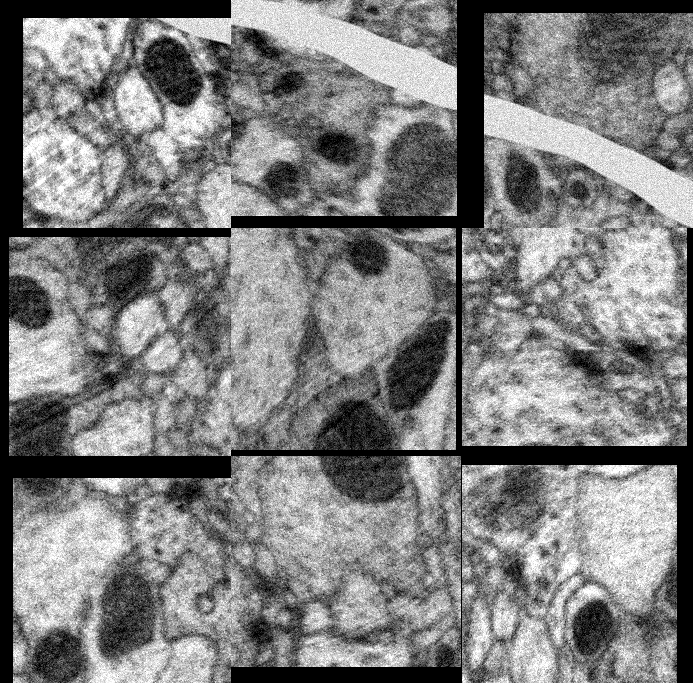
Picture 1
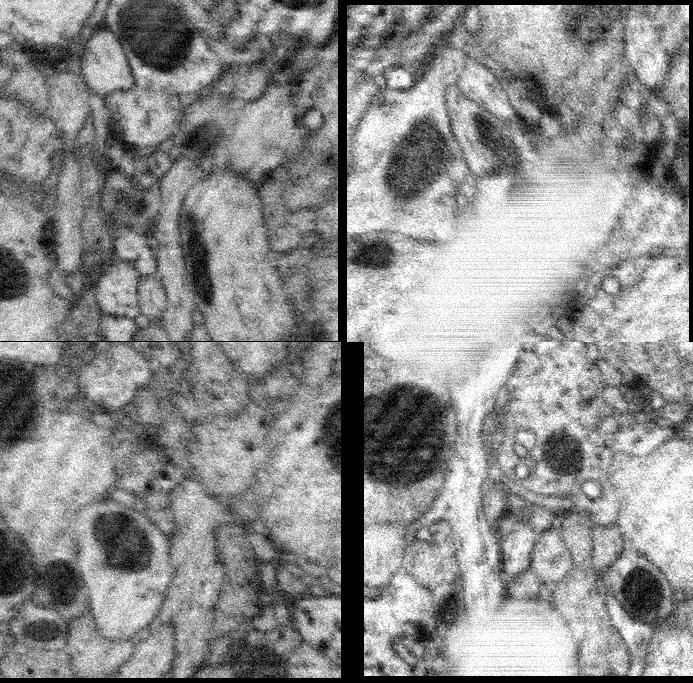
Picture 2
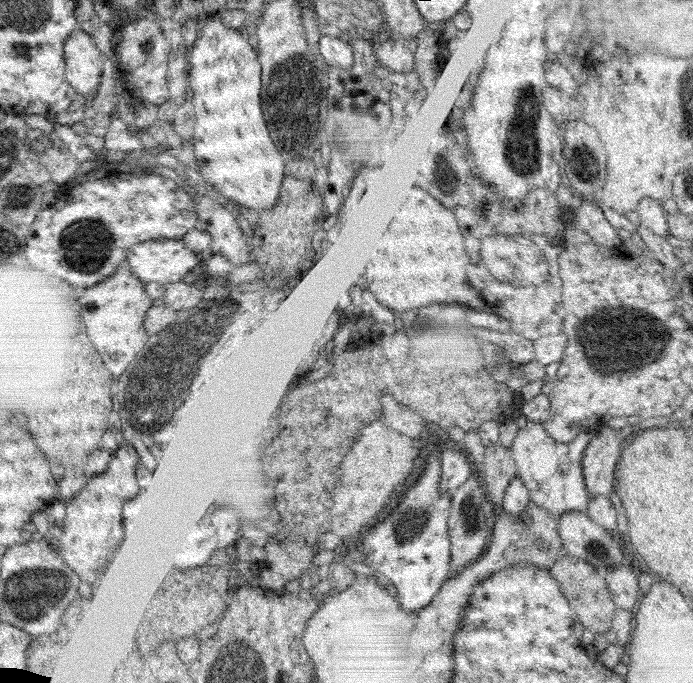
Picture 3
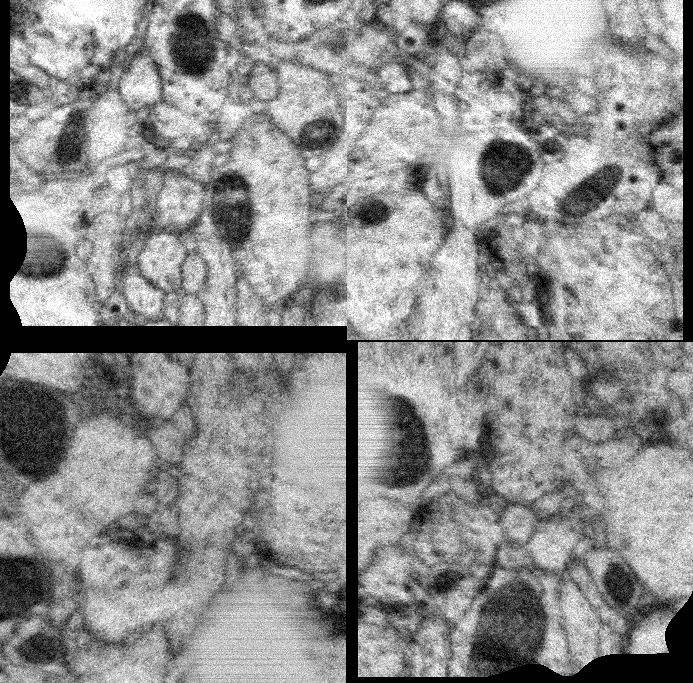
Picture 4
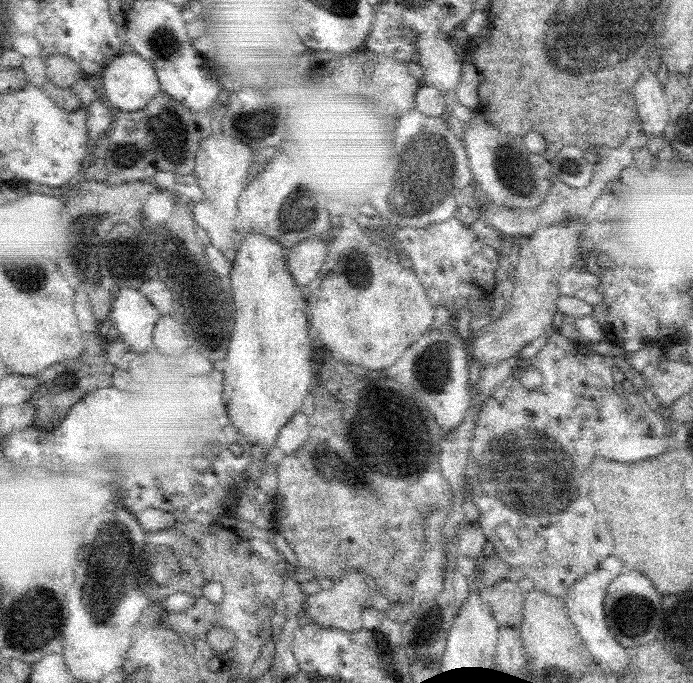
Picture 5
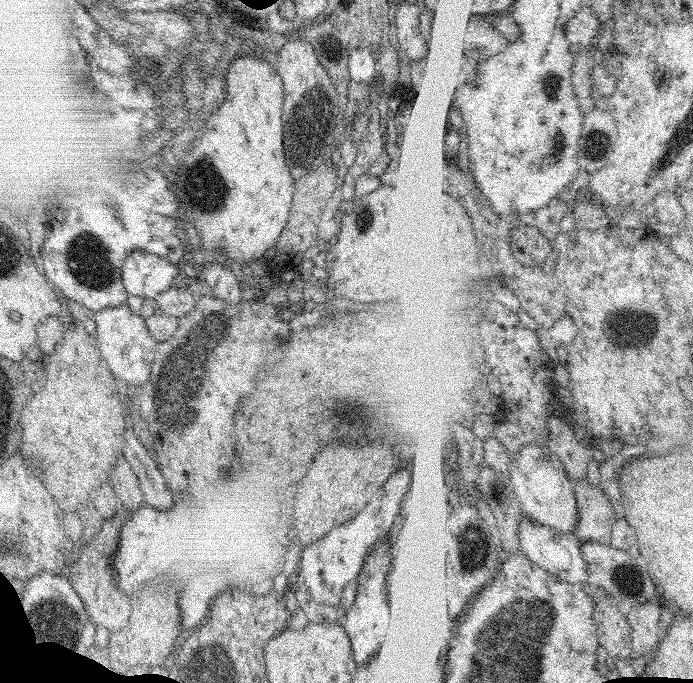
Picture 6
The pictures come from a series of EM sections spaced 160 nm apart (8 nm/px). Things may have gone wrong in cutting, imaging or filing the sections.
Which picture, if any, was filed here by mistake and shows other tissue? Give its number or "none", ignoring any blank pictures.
none

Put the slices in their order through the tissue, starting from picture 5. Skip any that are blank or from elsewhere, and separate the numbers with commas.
5, 1, 2, 4, 6, 3

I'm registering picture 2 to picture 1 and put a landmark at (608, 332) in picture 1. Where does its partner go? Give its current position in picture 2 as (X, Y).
(640, 342)

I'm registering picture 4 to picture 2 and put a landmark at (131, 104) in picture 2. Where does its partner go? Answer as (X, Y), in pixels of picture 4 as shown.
(166, 116)

